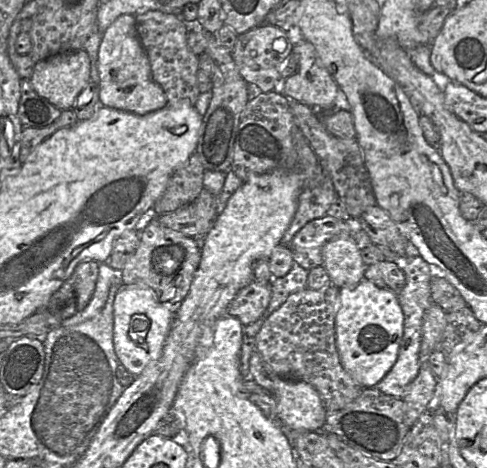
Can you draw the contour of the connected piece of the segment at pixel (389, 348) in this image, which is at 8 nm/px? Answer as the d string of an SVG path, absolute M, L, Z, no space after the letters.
M366 278L354 286L340 288L340 306L335 316L336 348L343 367L362 387L376 387L392 368L398 357L403 331L404 314L394 292L378 287Z

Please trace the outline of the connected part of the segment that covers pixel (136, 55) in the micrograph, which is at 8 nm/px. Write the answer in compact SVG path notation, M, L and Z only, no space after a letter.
M135 15L119 16L103 33L98 50L99 100L103 106L145 115L162 109L167 98L153 79L149 58L136 31Z

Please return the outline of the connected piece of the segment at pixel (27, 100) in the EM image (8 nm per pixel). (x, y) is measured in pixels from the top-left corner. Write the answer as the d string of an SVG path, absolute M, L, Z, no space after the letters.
M21 79L18 113L24 127L48 126L60 116L61 111L38 95L29 79Z

